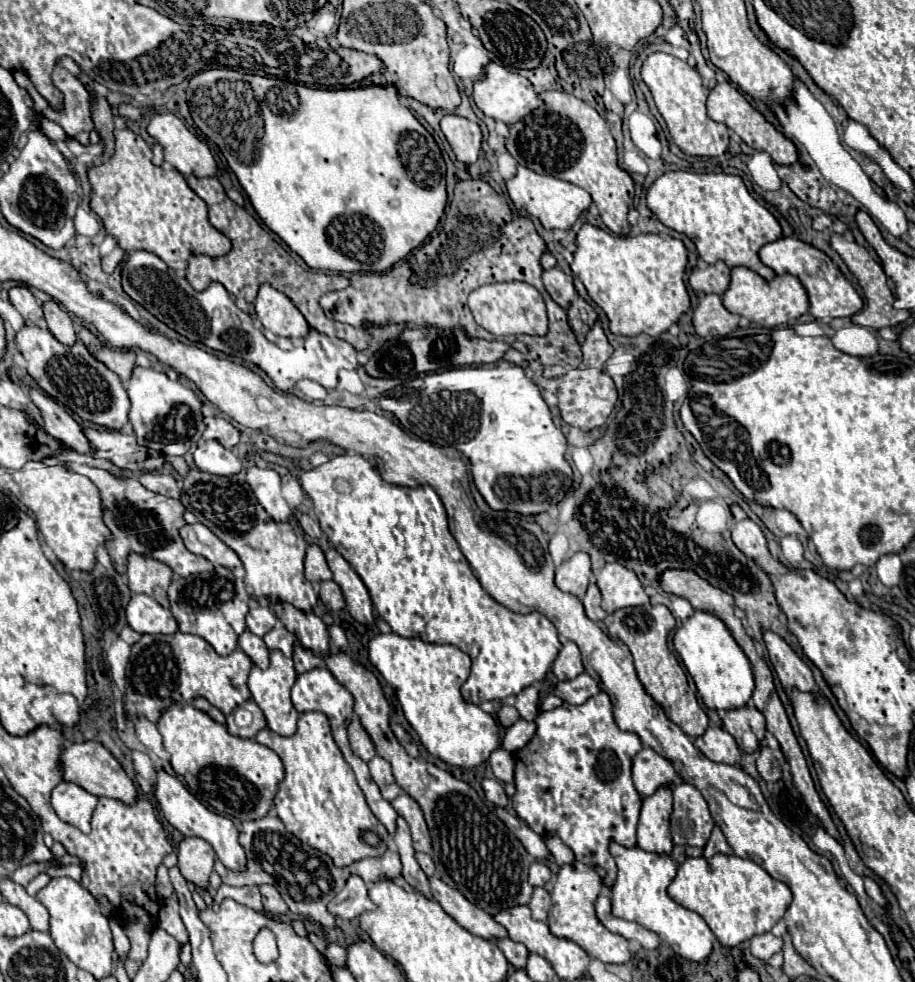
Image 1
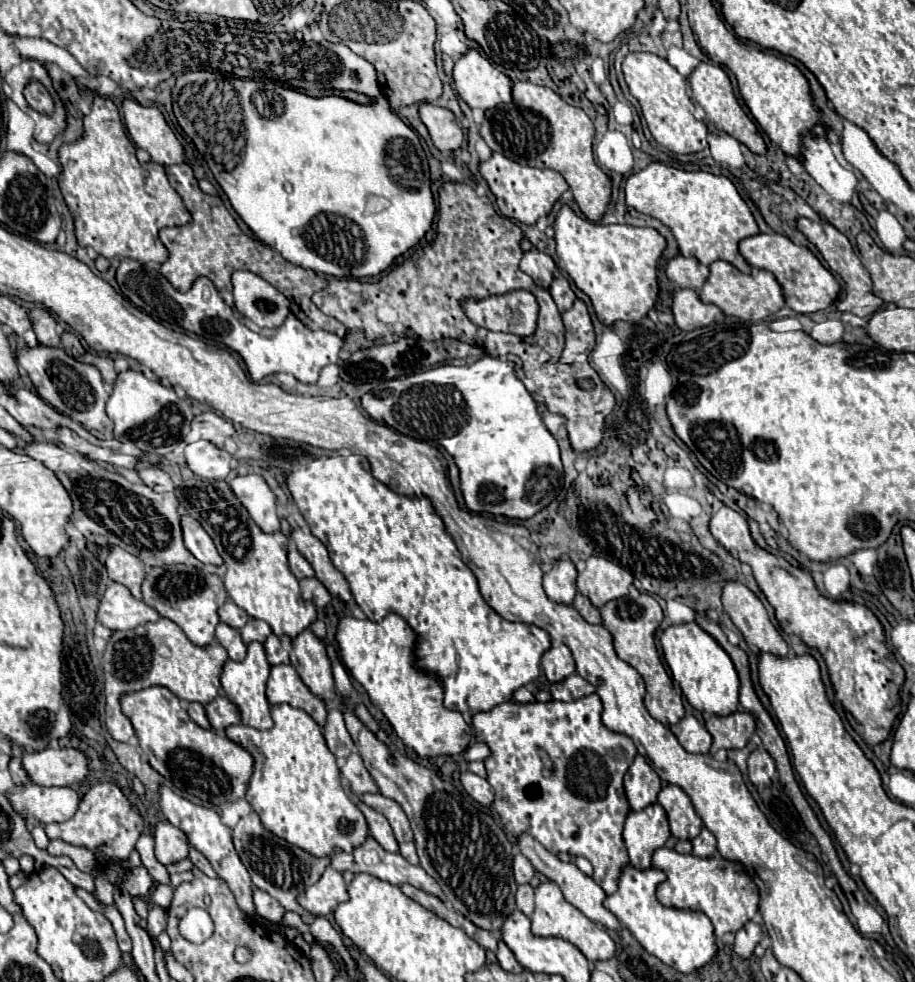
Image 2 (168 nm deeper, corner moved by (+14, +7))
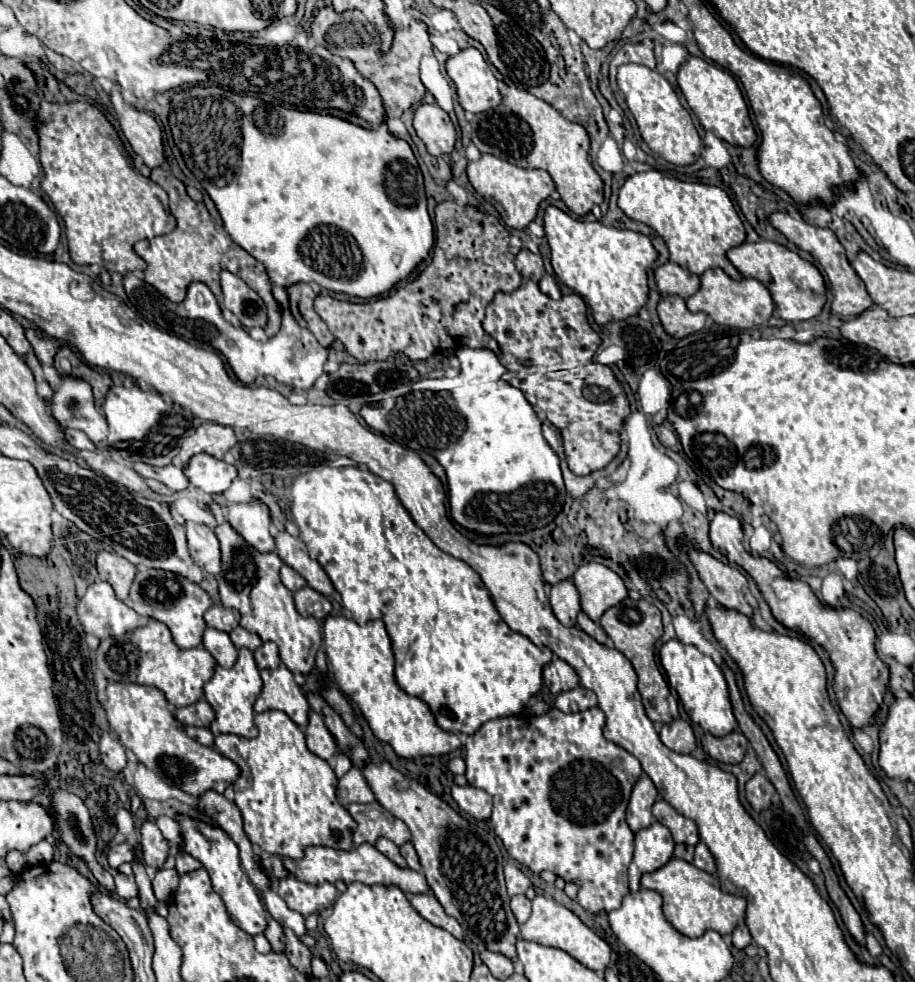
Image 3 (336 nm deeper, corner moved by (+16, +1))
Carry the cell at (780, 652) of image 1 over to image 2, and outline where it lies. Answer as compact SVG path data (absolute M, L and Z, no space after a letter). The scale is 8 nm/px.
M726 582L722 588L722 606L742 632L748 646L756 646L762 652L776 656L788 656L788 644L770 622L760 598L748 586L740 582Z

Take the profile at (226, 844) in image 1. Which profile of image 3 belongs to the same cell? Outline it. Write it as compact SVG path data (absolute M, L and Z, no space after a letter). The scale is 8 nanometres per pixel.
M176 814L176 822L180 824L180 842L170 848L168 858L162 868L170 869L175 866L175 858L180 852L188 852L190 856L194 856L196 860L200 860L206 868L206 872L212 878L212 888L220 894L220 898L226 904L226 910L232 918L232 922L242 928L244 932L248 932L250 936L256 936L260 932L264 932L266 928L266 910L264 904L260 902L256 888L252 886L252 882L246 878L242 866L240 866L240 856L238 856L238 846L230 840L230 836L218 828L218 826L210 826L202 820L194 820L186 814Z

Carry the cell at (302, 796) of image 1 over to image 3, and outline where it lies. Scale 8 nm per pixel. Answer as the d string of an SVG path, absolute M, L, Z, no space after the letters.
M262 712L254 722L258 726L256 738L218 734L214 742L216 750L240 768L234 802L242 812L250 842L264 852L292 860L304 858L308 846L352 850L356 822L336 798L338 778L330 764L308 750L304 732L284 712Z

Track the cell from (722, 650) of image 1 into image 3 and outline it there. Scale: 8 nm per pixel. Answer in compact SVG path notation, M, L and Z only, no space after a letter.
M668 640L660 648L660 664L668 676L670 686L678 692L678 698L694 724L700 724L706 732L712 732L714 736L726 736L728 732L738 728L736 718L732 714L726 678L710 656L702 654L692 644L682 644L680 640Z

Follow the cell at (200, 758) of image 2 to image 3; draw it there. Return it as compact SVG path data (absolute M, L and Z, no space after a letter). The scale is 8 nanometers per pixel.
M108 682L106 694L106 714L110 728L120 736L120 742L130 748L142 764L146 764L170 786L176 786L192 796L202 796L208 790L224 794L224 790L238 780L240 770L232 760L222 756L212 746L202 746L184 732L184 724L176 720L174 712L168 708L164 692L160 692L158 688Z

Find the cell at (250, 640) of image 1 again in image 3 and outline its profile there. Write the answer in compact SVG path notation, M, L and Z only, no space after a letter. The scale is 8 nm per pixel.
M206 628L204 638L202 638L202 646L216 658L216 662L222 668L232 668L238 658L238 648L232 644L232 640L226 632Z

